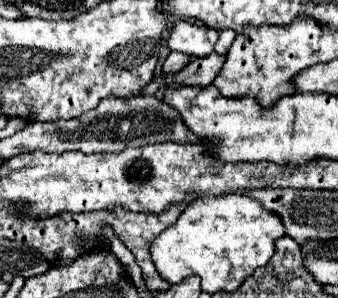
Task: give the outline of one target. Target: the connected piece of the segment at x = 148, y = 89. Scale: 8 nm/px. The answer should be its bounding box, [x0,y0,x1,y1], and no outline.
[140,52,224,96]

